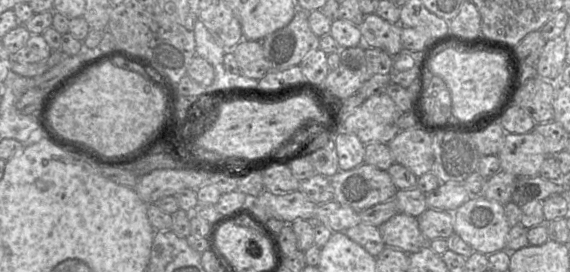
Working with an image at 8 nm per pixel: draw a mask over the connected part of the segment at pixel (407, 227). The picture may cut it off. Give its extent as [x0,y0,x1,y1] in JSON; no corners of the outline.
[379,211,429,254]

